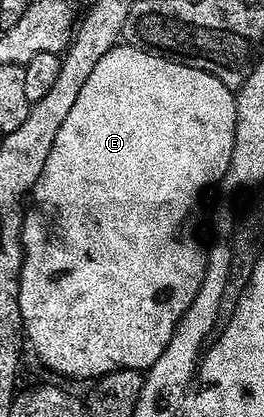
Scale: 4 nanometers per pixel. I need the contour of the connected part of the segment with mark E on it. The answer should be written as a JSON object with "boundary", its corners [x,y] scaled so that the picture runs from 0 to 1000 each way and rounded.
{"boundary":[[[481,103],[405,120],[375,139],[360,168],[314,197],[284,254],[254,271],[208,341],[193,341],[193,369],[133,436],[117,477],[95,504],[95,530],[80,544],[80,659],[64,674],[64,712],[87,770],[87,796],[125,823],[125,844],[201,892],[250,902],[261,911],[348,916],[371,902],[402,902],[455,882],[557,887],[617,849],[648,801],[693,753],[739,724],[754,686],[777,664],[780,597],[746,578],[746,537],[731,530],[731,496],[788,441],[848,434],[875,398],[875,369],[890,350],[890,302],[898,300],[898,235],[886,213],[864,211],[841,192],[739,168],[705,153],[591,134],[504,115]]]}

